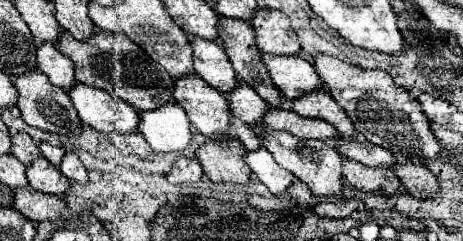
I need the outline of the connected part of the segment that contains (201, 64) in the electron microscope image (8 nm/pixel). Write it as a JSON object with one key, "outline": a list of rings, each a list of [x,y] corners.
{"outline":[[[191,37],[189,43],[193,47],[195,73],[221,93],[235,89],[235,73],[223,47],[217,41],[207,41],[201,37]]]}

